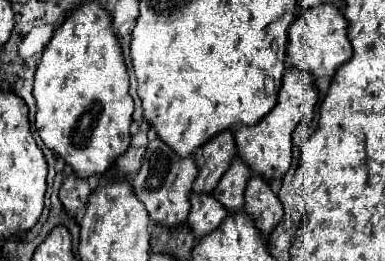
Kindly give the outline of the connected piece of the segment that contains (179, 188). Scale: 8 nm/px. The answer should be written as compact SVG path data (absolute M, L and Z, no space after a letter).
M155 139L147 145L143 165L133 179L133 191L137 199L145 205L153 223L159 223L163 227L179 227L187 221L189 215L189 193L195 177L197 167L193 157L181 159L171 147L165 147L161 139Z

